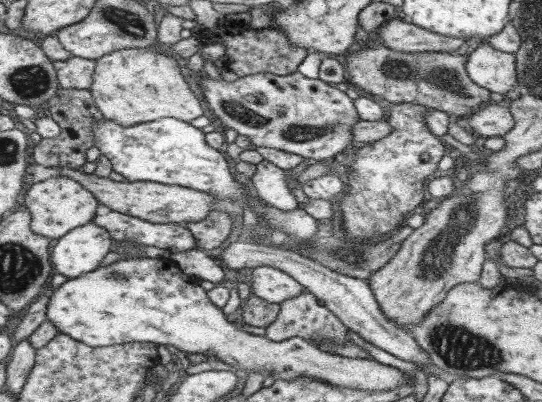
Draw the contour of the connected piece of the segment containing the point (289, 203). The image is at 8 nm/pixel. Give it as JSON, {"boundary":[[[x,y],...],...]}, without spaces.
{"boundary":[[[262,159],[255,164],[255,171],[250,179],[259,198],[269,206],[278,210],[294,210],[297,203],[286,186],[285,178],[284,170]]]}

